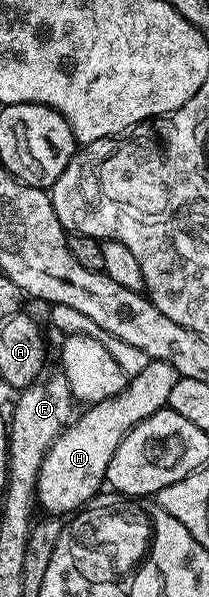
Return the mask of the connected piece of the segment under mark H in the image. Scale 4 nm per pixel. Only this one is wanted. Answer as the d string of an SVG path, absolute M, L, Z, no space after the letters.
M151 359L115 397L86 406L85 412L78 414L53 442L39 469L37 507L53 517L65 517L68 511L84 508L92 500L89 498L103 487L107 465L111 465L111 457L115 457L115 449L119 449L125 434L168 404L178 377L177 370L167 361Z

